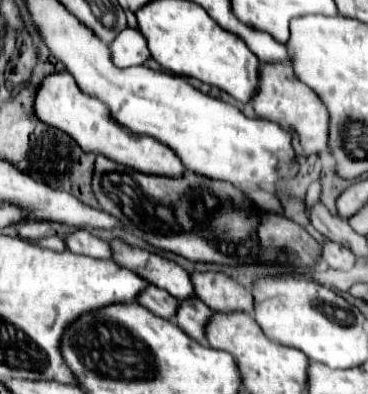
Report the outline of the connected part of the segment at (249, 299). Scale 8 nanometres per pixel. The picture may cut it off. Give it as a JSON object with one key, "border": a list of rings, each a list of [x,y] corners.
{"border":[[[193,273],[197,297],[217,313],[253,313],[253,295],[225,273]]]}

